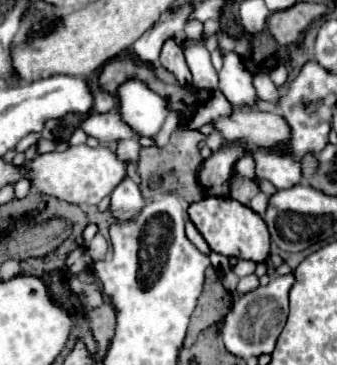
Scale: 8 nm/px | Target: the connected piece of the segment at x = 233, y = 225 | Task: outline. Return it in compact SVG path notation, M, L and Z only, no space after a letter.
M205 197L189 207L189 217L203 235L203 239L209 243L211 251L225 257L235 255L237 259L249 259L253 263L267 263L271 249L269 229L261 215L241 205L239 201L231 197Z

